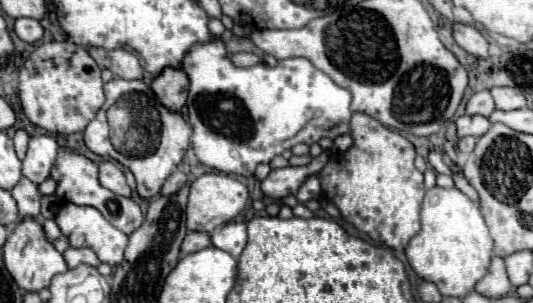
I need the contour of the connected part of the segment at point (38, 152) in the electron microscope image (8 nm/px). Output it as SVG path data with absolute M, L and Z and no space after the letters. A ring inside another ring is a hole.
M48 134L32 136L26 158L22 160L22 174L34 184L42 184L50 176L56 150L58 150L58 144L52 136Z

